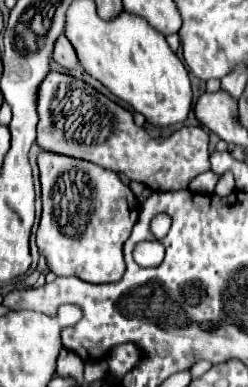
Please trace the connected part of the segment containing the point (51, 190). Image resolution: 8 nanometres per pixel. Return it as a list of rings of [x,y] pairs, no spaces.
[[[40,151],[38,157],[42,183],[42,219],[36,233],[36,245],[44,255],[46,265],[58,277],[78,277],[86,283],[114,283],[120,281],[126,263],[122,245],[138,219],[140,205],[116,173],[84,163],[82,159],[68,159],[66,155],[52,155]]]

